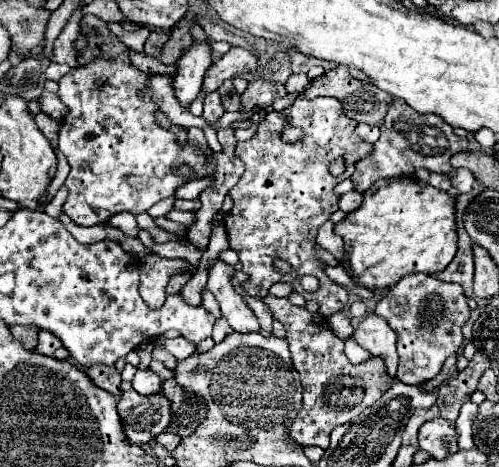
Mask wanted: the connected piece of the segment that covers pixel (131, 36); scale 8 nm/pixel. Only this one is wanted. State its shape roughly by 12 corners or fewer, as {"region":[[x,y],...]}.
{"region":[[107,23],[129,49],[143,51],[149,29],[125,31],[119,23]]}

